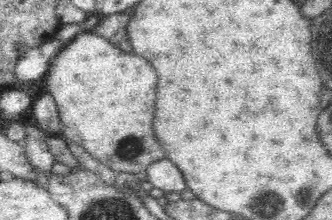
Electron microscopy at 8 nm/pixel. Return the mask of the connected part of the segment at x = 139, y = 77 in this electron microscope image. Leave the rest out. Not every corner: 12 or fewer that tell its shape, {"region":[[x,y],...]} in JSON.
{"region":[[80,31],[42,78],[61,132],[116,173],[165,157],[155,71]]}

